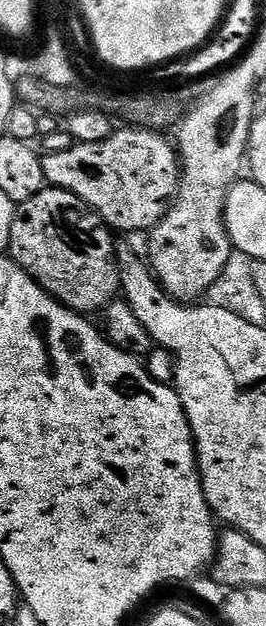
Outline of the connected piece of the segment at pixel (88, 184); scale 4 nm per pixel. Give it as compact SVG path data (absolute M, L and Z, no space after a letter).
M127 127L128 129L117 128L112 136L106 141L85 141L83 143L73 144L73 149L60 149L57 153L44 153L42 160L44 162L44 180L53 189L65 189L74 195L78 195L78 199L82 199L88 204L89 209L93 209L100 214L105 225L109 229L120 233L140 233L151 231L156 228L156 224L162 220L168 213L168 206L172 204L177 191L180 189L180 154L177 146L171 140L164 138L165 134L160 131L151 131L143 127Z

